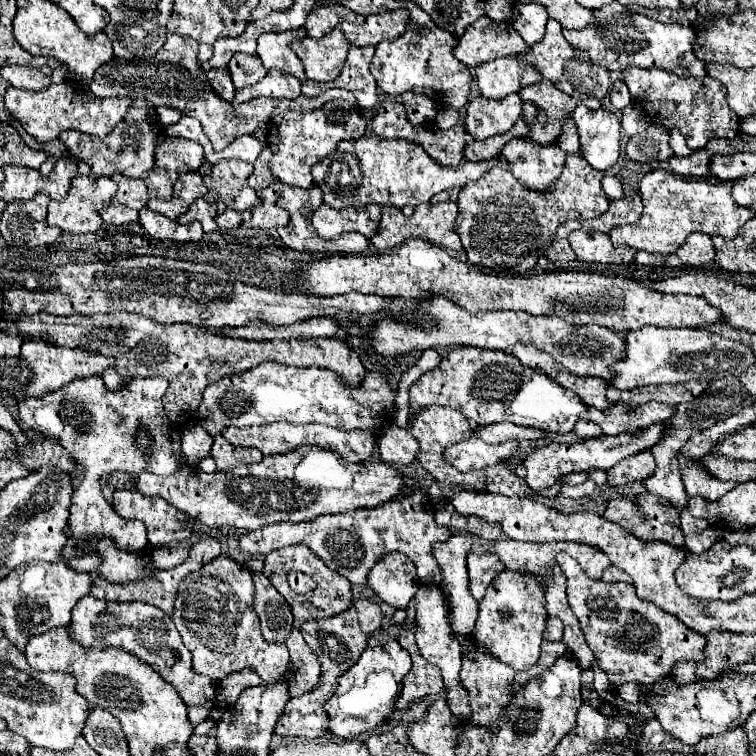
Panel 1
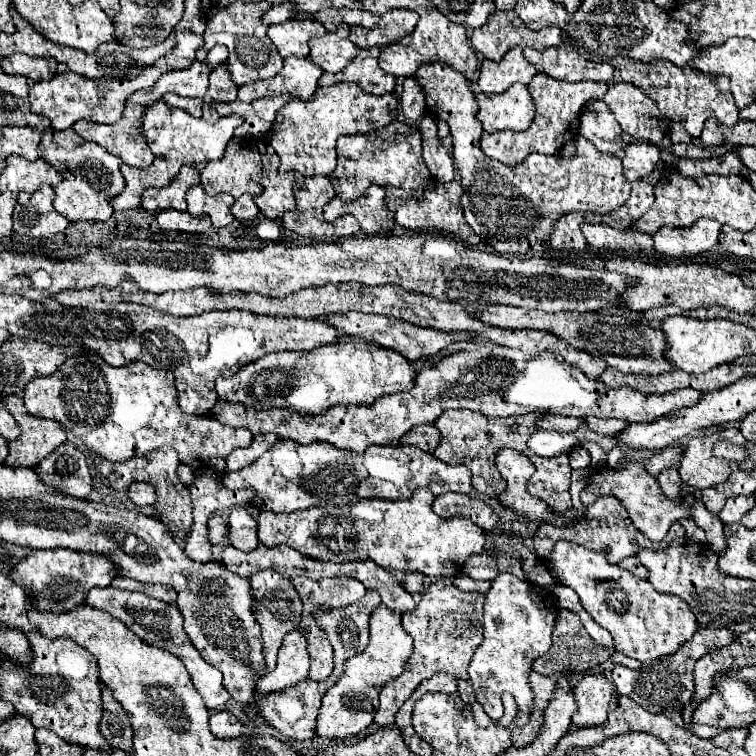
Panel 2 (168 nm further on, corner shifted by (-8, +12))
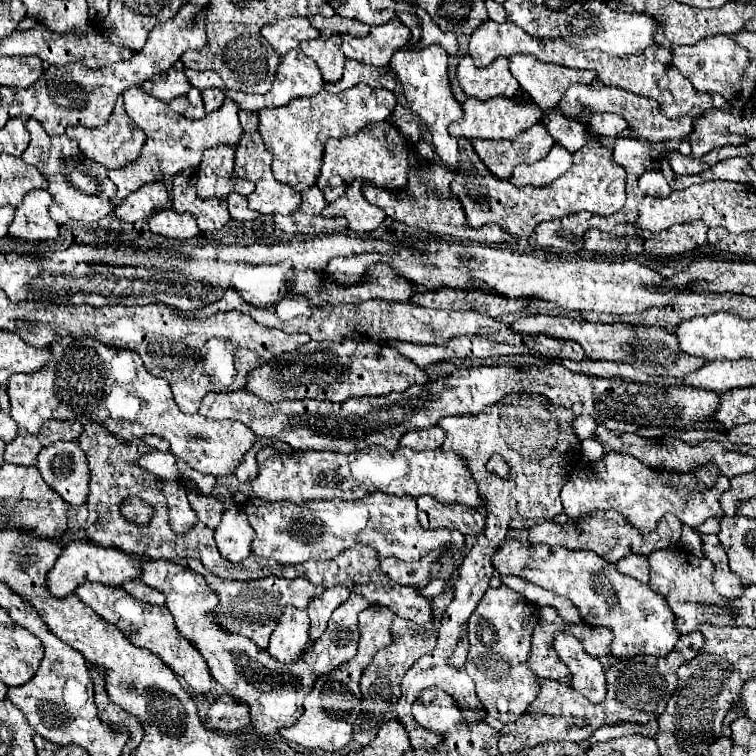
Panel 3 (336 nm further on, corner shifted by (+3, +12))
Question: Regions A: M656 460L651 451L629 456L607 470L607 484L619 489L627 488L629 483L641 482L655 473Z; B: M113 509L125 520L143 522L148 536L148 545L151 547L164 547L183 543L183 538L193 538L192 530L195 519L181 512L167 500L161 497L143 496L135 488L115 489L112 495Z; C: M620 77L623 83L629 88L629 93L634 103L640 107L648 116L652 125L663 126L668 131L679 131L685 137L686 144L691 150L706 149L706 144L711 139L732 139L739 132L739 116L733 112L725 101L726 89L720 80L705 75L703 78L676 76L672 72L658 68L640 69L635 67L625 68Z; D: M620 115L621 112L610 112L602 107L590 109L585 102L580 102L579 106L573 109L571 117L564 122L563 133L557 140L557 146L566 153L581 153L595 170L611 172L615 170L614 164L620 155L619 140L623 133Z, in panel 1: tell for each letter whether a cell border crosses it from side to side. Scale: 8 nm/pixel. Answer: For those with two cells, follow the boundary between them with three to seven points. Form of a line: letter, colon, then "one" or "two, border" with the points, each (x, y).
A: one
B: one
C: one
D: two, border (572, 116), (578, 135), (580, 152)

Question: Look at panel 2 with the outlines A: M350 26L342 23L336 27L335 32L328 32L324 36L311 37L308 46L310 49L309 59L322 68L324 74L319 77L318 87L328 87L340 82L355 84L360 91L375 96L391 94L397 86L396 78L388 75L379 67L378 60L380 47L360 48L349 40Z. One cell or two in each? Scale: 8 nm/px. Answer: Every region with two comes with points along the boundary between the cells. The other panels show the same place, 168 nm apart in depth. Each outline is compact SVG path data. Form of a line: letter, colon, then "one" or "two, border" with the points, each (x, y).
A: two, border (358, 47), (355, 55), (341, 71), (324, 73)

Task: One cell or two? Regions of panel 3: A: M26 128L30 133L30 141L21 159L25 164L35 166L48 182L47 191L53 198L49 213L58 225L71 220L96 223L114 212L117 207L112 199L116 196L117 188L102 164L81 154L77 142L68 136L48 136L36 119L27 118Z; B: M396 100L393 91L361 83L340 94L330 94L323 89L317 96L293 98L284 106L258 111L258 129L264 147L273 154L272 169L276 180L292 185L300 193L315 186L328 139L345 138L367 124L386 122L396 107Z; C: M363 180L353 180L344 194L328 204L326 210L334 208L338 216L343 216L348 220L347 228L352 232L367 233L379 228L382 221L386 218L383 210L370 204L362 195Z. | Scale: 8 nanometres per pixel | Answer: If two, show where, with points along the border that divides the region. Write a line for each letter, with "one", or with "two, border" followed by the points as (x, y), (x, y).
A: one
B: one
C: one

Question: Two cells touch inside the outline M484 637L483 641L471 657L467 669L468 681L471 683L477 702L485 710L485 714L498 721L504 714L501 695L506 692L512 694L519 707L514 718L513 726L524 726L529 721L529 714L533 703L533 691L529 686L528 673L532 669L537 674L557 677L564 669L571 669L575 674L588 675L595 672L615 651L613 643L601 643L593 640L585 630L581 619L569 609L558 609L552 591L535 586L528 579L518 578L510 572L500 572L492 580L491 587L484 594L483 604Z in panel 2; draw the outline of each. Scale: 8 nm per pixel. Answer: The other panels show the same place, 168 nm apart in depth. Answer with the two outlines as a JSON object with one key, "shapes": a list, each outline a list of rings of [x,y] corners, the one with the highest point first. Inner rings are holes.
{"shapes":[[[[500,572],[484,594],[483,617],[484,637],[471,657],[467,669],[468,681],[477,702],[494,722],[504,714],[501,695],[506,692],[512,694],[519,707],[512,721],[513,726],[524,726],[529,721],[533,703],[528,673],[533,661],[551,648],[553,627],[558,621],[556,599],[552,591],[535,586],[528,579],[518,578],[510,572]]],[[[558,609],[558,621],[553,627],[551,648],[533,661],[532,670],[537,674],[549,677],[557,677],[564,669],[571,669],[575,674],[588,675],[595,672],[600,664],[603,664],[615,651],[613,643],[601,643],[593,640],[585,630],[581,619],[575,612],[569,609]]]]}

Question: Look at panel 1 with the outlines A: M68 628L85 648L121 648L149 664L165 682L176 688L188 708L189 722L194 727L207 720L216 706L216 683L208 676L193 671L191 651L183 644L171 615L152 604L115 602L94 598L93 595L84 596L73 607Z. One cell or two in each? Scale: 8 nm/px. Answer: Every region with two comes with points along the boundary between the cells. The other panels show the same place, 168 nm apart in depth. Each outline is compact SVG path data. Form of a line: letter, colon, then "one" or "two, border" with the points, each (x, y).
A: one

